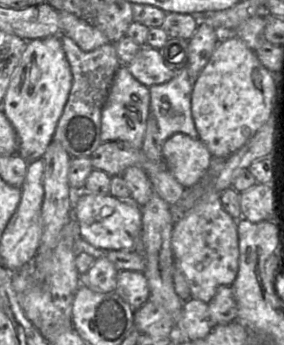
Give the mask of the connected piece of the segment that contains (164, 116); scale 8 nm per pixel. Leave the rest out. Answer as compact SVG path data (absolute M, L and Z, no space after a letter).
M186 66L168 82L149 87L150 114L157 121L162 143L176 133L198 139L191 113L193 80Z

